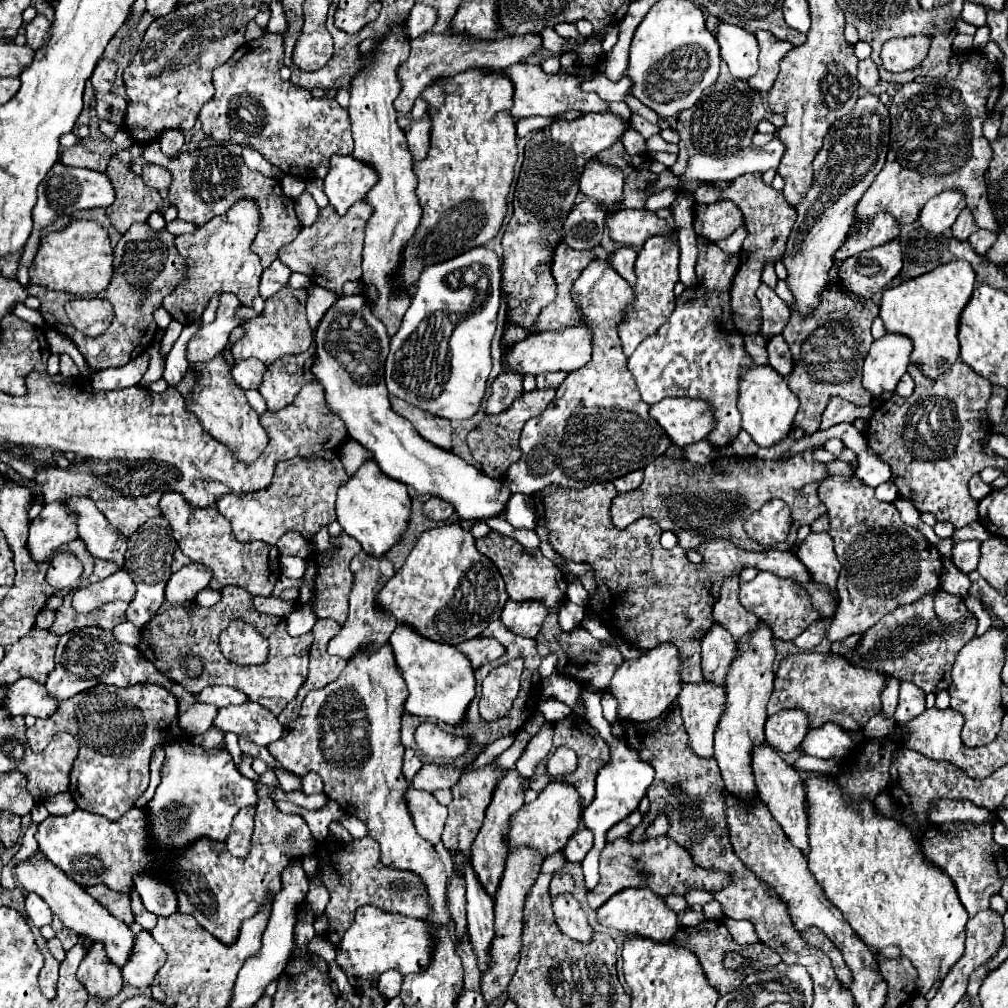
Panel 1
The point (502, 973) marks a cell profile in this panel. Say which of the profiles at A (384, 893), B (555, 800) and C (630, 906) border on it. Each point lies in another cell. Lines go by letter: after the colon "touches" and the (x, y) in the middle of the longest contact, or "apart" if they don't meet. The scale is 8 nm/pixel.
A: apart
B: touches (529, 847)
C: apart

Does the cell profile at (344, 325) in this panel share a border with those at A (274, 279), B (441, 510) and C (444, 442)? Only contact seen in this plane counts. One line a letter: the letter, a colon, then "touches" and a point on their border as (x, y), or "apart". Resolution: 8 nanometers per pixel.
A: apart
B: touches (447, 501)
C: touches (415, 428)

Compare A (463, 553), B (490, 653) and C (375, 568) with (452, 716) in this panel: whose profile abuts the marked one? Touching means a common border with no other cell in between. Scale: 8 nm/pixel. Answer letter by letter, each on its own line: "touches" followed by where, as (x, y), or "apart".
A: touches (425, 636)
B: touches (466, 656)
C: touches (392, 633)

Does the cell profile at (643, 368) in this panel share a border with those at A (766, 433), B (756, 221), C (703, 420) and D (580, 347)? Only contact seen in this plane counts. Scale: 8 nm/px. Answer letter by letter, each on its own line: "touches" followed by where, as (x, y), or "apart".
A: touches (737, 393)
B: touches (732, 308)
C: touches (694, 398)
D: apart

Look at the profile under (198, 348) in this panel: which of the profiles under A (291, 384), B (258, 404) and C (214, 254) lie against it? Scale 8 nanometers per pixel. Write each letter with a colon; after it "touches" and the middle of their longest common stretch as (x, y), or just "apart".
A: apart
B: apart
C: touches (234, 294)

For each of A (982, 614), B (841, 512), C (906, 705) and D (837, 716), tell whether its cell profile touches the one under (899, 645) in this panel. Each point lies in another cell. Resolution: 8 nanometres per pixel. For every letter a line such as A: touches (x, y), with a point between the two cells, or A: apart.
A: touches (976, 626)
B: touches (896, 608)
C: touches (914, 684)
D: touches (863, 666)

